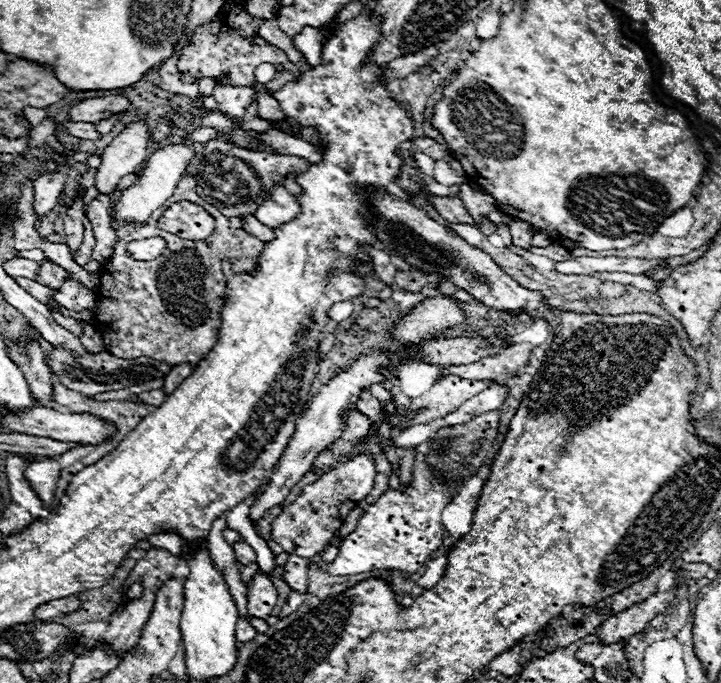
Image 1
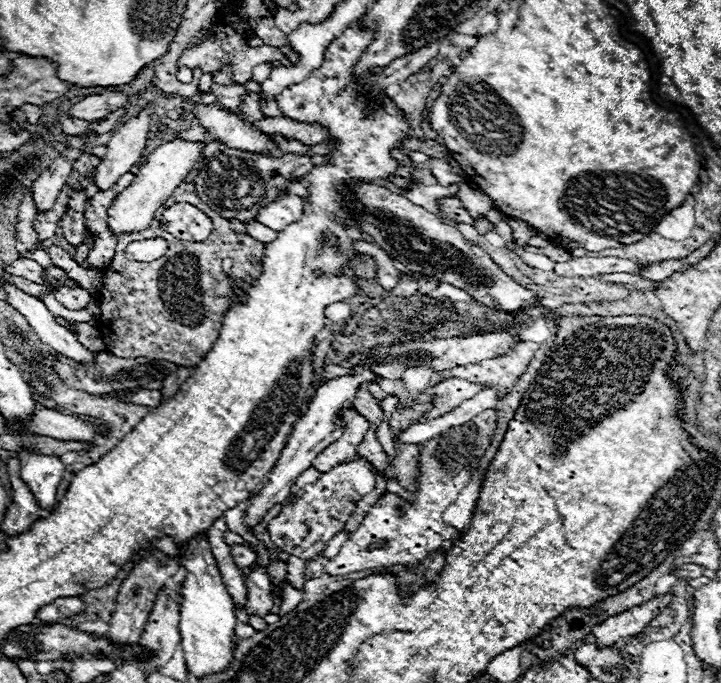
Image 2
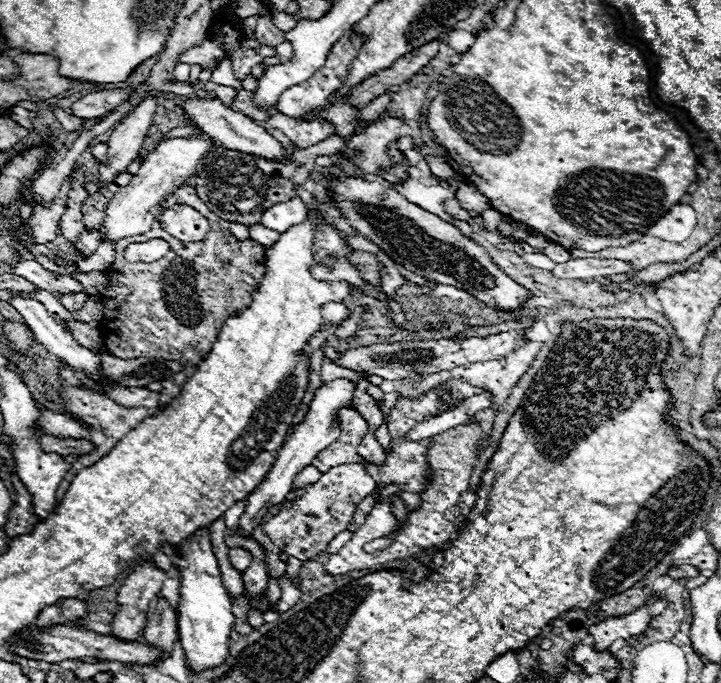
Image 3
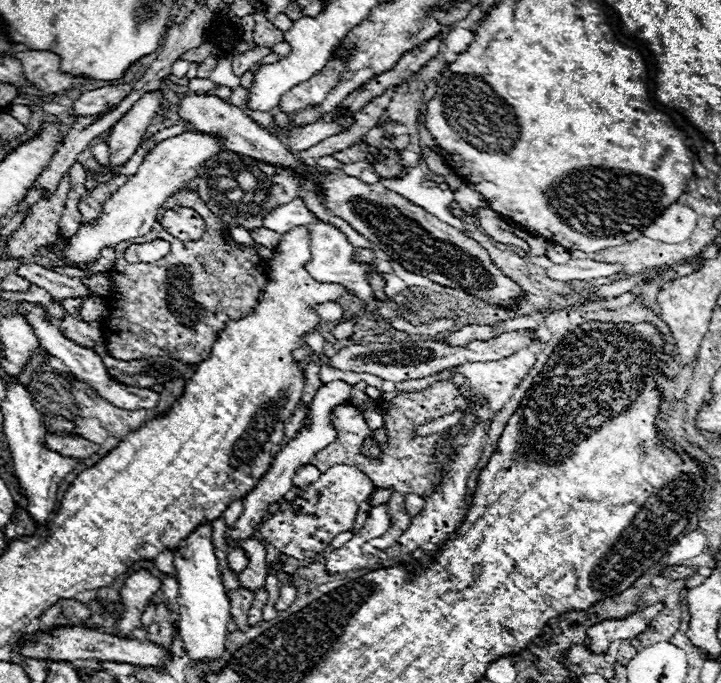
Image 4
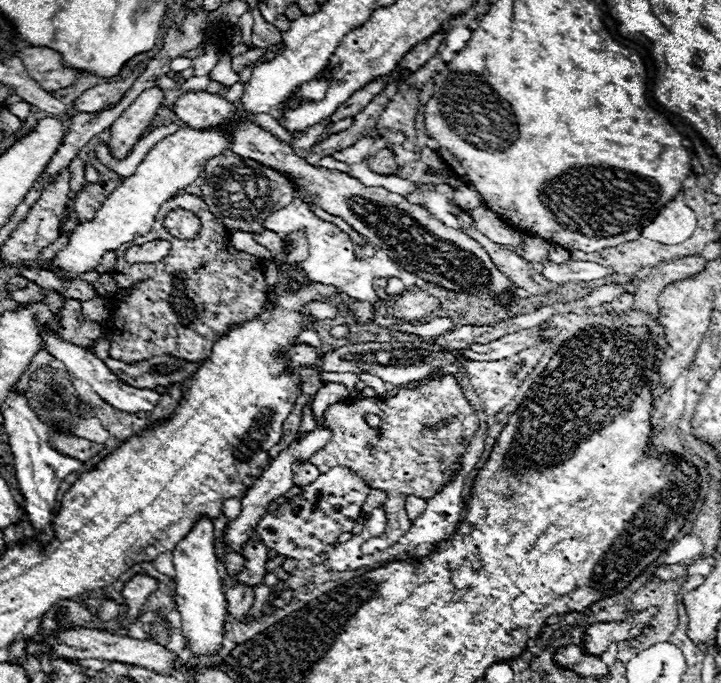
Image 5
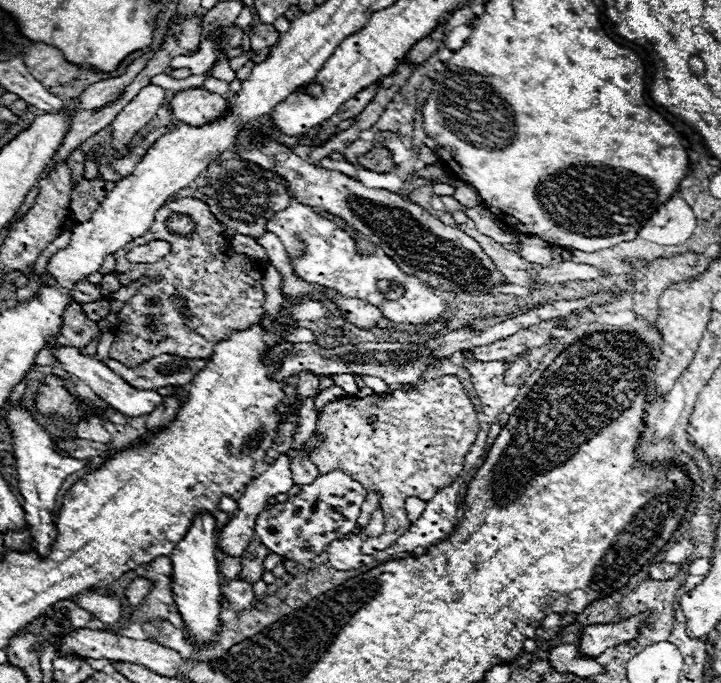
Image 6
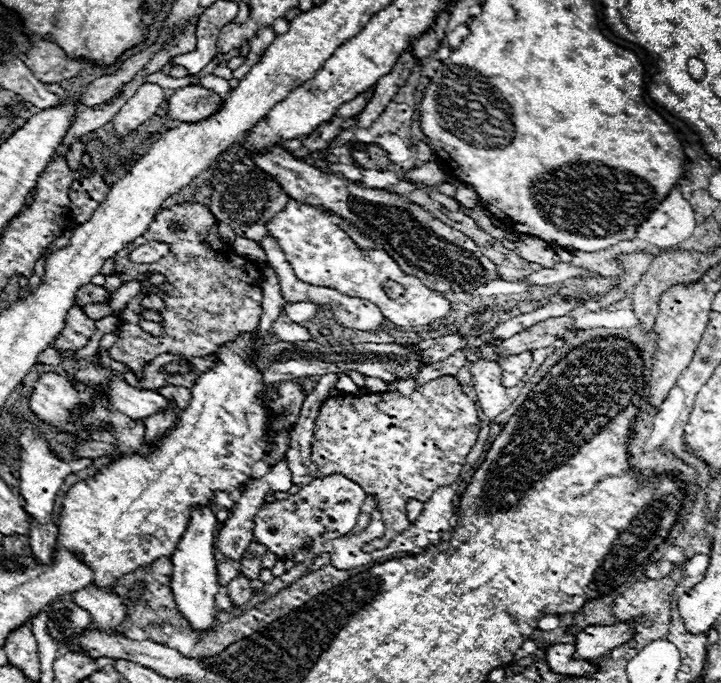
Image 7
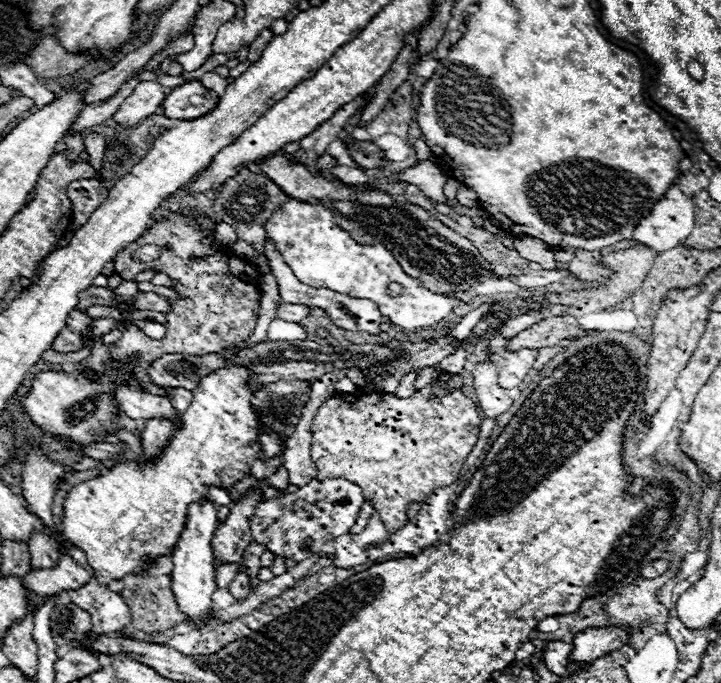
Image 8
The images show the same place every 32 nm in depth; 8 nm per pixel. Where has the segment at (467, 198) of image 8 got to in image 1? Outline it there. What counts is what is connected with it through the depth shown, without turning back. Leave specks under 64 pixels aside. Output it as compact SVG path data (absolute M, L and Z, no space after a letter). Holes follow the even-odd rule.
M468 184L460 186L458 198L464 202L464 208L474 218L474 226L478 226L488 216L488 212L496 210L496 200L492 200L492 196L484 194L484 192L478 192L478 190L470 188Z

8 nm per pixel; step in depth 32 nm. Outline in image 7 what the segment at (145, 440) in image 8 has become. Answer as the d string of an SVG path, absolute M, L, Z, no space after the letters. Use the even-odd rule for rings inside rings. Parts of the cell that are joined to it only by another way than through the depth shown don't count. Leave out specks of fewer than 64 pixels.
M168 400L168 404L170 404L168 412L156 412L156 416L148 416L144 420L144 424L146 424L146 442L148 444L154 442L156 438L160 438L162 434L166 434L174 426L176 416L178 416L178 408L174 406L172 400Z

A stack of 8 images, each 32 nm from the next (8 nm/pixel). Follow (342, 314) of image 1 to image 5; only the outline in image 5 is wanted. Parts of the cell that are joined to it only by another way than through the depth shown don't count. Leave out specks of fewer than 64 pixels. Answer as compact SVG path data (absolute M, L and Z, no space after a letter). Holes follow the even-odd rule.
M312 302L304 308L304 312L312 314L314 318L318 316L320 320L330 320L330 318L338 316L338 308L334 304L328 304L328 302Z

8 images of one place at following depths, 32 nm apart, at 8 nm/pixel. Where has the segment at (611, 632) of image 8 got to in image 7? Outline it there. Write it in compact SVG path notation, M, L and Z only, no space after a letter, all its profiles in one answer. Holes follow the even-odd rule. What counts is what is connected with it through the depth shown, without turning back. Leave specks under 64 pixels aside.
M634 620L612 626L588 626L576 636L574 658L596 660L608 648L616 648L634 638Z

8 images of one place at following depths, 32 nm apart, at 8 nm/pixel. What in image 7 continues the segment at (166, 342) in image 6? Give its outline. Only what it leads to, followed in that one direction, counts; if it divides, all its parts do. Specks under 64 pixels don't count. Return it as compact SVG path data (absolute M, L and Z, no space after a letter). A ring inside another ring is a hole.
M182 202L170 208L164 208L156 214L148 234L140 236L128 244L128 248L120 250L114 256L116 276L122 282L132 282L140 274L162 274L166 276L166 284L154 284L150 290L140 290L126 308L120 312L118 340L110 348L110 358L126 364L132 370L142 368L148 360L160 354L180 354L180 356L210 356L218 350L220 344L232 340L236 334L252 332L262 314L262 288L260 288L260 268L254 260L246 256L238 256L230 244L218 238L218 220L210 214L210 210L198 202ZM172 222L184 222L186 230L180 232L172 228ZM148 242L168 242L170 252L152 264L134 264L128 260L128 254L142 244ZM146 294L164 296L164 310L156 310L162 316L162 336L150 336L144 332L138 322L140 314L146 310L140 302Z

